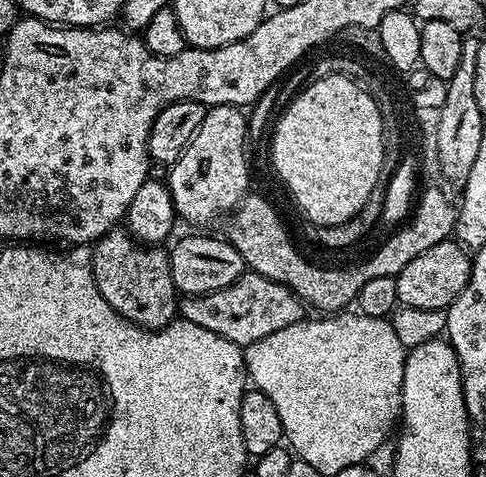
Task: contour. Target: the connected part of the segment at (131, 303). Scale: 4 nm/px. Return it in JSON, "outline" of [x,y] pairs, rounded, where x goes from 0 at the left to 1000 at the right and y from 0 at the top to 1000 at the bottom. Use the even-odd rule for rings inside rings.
{"outline":[[[243,476],[212,491],[189,516],[189,524],[191,583],[204,602],[204,618],[212,618],[212,627],[220,627],[220,635],[228,635],[228,644],[245,660],[253,660],[292,690],[331,690],[366,662],[368,616],[352,577],[348,532],[337,520],[309,518],[284,505],[255,478]]]}

